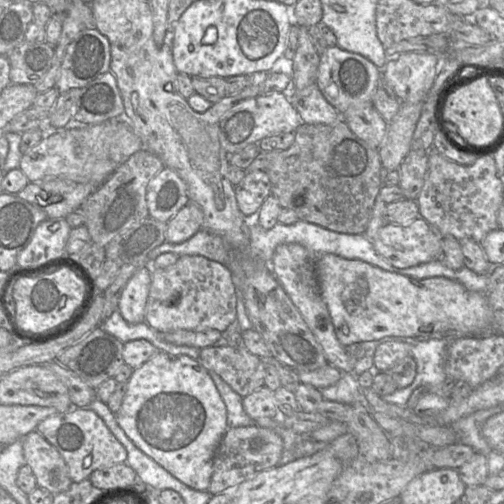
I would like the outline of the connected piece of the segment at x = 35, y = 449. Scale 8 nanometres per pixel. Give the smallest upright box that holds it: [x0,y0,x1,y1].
[20,430,73,495]

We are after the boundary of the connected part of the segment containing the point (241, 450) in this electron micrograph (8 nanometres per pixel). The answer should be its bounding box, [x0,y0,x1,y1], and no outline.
[208,424,283,496]

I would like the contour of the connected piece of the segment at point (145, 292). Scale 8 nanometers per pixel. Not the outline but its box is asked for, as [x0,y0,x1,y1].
[118,266,152,324]

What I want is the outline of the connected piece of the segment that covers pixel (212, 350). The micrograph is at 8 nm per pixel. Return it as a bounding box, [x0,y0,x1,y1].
[198,344,264,397]

